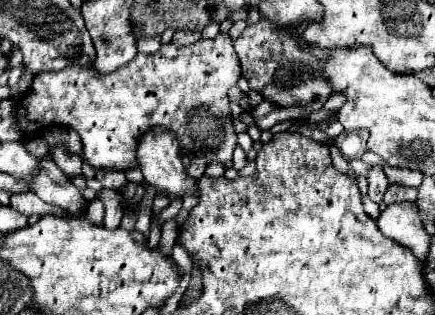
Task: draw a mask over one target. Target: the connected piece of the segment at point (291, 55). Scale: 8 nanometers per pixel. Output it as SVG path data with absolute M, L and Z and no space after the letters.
M260 19L258 23L246 27L234 41L234 49L240 59L242 77L248 79L250 89L260 91L278 107L300 105L312 113L322 109L328 97L334 93L328 79L324 79L318 71L320 61L316 57L312 59L310 53L304 53L280 25L274 25L268 19Z

